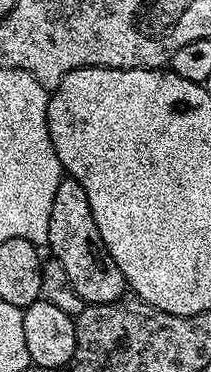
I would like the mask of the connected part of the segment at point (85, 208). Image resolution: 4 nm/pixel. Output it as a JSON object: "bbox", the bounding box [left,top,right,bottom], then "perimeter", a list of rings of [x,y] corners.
{"bbox":[46,178,127,305],"perimeter":[[[65,178],[57,186],[53,210],[49,213],[46,247],[51,248],[50,255],[61,262],[65,274],[69,274],[69,282],[73,282],[73,290],[81,294],[84,305],[108,304],[125,295],[127,280],[121,270],[117,270],[113,254],[105,250],[105,242],[101,242],[101,230],[97,230],[97,222],[93,222],[93,210],[89,210],[89,198],[85,198],[81,182]]]}

